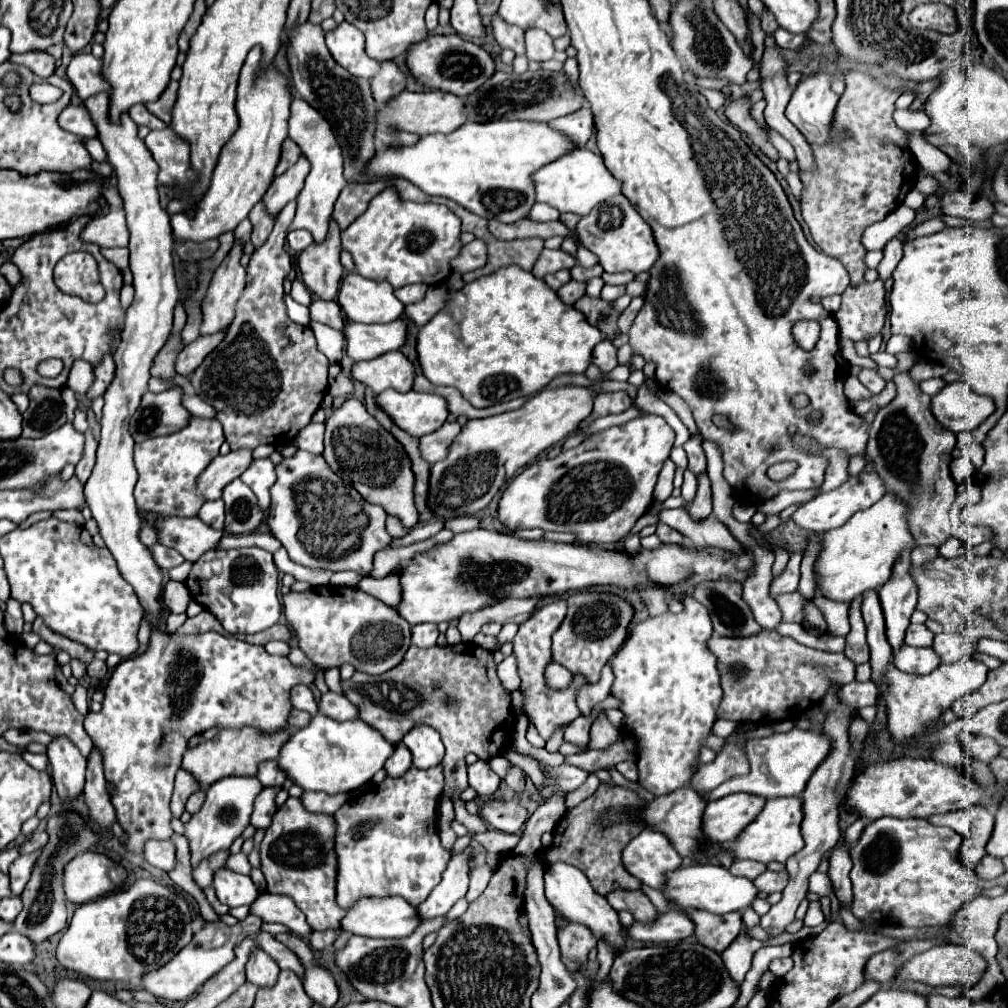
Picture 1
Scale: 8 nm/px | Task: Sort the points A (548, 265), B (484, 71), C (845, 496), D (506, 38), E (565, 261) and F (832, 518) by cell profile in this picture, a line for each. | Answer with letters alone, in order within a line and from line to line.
A E
B
C F
D

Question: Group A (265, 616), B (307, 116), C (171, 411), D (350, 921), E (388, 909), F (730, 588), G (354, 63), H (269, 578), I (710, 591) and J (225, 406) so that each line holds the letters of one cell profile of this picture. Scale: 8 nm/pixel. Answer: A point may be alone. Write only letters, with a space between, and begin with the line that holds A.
A H
B
C
D E
F I
G
J

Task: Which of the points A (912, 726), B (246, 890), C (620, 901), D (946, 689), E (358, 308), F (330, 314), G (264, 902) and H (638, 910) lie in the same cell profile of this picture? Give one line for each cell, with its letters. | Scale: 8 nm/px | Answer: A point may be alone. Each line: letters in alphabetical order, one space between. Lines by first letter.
A D
B
C H
E
F
G

